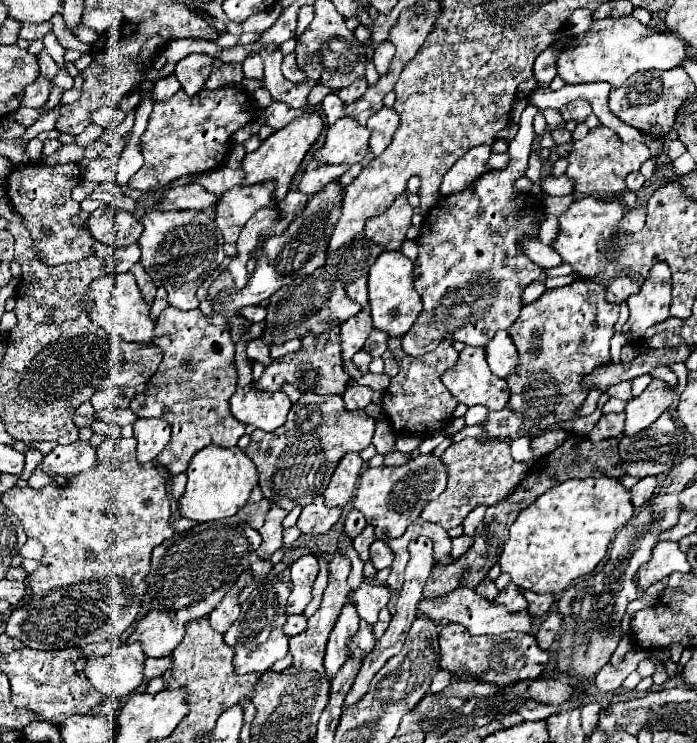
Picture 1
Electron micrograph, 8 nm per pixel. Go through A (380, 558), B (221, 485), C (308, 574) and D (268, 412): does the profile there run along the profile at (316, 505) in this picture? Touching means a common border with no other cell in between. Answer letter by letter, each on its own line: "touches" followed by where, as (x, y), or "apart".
A: apart
B: apart
C: apart
D: apart

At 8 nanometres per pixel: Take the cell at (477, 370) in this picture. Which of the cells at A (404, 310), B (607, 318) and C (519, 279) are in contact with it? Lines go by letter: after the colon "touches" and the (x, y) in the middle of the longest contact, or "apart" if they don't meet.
A: apart
B: touches (508, 397)
C: touches (475, 346)

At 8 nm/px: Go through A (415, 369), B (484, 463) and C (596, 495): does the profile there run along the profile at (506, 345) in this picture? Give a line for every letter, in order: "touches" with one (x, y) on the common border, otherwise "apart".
A: apart
B: apart
C: apart

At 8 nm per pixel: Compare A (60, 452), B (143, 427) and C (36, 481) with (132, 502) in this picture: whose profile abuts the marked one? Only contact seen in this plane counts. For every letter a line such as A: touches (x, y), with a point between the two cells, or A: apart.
A: touches (93, 466)
B: touches (135, 454)
C: touches (40, 487)

